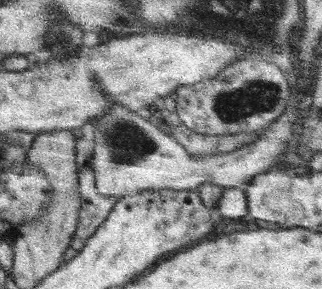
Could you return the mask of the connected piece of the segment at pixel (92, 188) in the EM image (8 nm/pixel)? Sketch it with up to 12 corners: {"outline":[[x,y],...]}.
{"outline":[[79,167],[83,205],[72,241],[82,252],[123,195],[103,195],[96,171]]}

